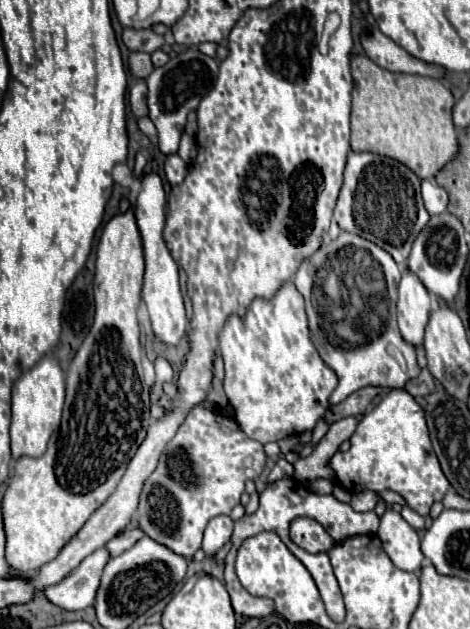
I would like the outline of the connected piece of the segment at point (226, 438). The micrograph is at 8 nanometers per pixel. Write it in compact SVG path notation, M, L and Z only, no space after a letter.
M195 407L167 443L157 469L143 485L137 509L139 529L177 555L193 559L195 551L201 549L209 519L231 513L245 491L245 481L257 479L265 461L263 445L249 439L235 419Z

